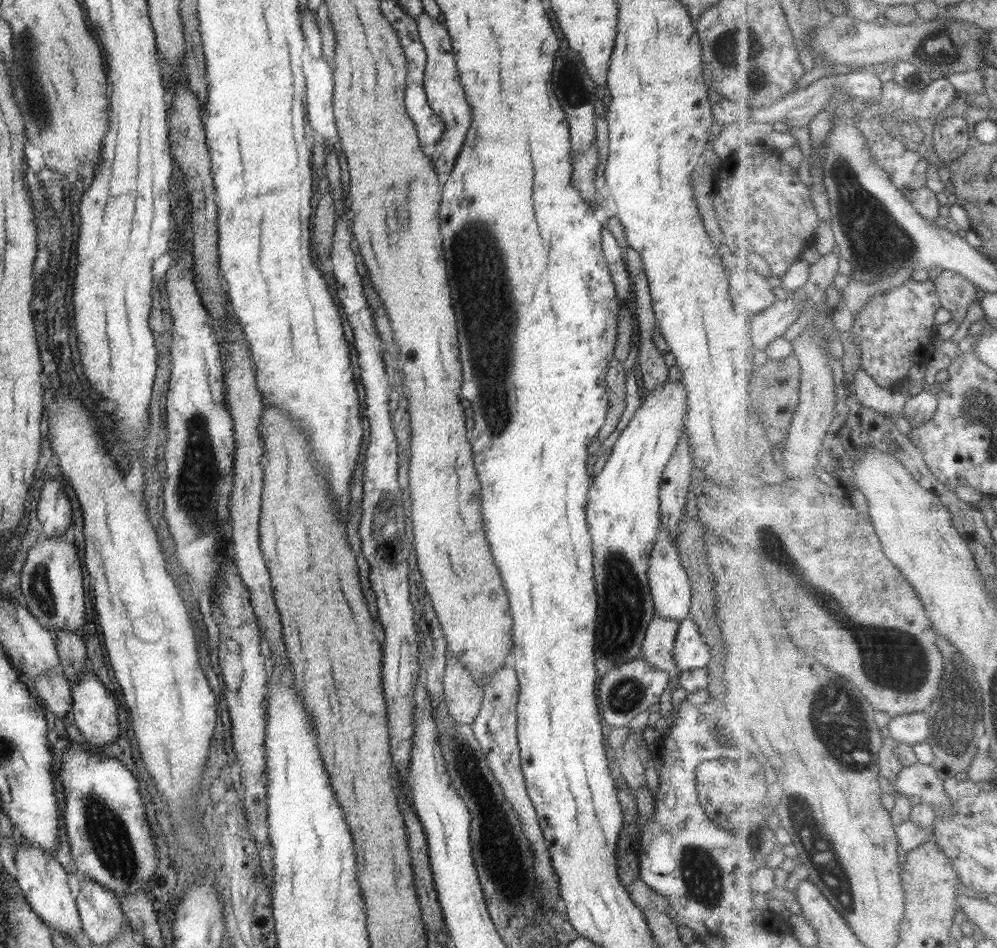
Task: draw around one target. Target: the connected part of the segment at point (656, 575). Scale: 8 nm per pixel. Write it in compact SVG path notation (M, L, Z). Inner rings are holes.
M663 522L659 528L652 552L650 552L647 577L656 614L665 619L674 619L677 621L688 618L691 601L691 581L681 563L674 540L671 540L671 536L665 530Z

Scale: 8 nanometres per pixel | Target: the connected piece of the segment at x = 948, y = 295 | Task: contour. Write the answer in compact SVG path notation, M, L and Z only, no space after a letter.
M945 270L936 282L943 308L952 313L960 324L968 316L970 306L978 300L980 287L964 275Z

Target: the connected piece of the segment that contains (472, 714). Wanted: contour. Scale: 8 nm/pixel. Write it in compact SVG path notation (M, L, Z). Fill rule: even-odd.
M447 656L443 691L449 714L458 724L472 725L483 702L483 689L474 682L466 666L456 656Z

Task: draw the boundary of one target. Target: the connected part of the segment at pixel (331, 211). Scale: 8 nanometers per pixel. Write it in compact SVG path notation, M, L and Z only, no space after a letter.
M326 191L318 200L314 218L312 218L311 247L324 263L331 256L333 247L333 235L336 223L336 210L332 194Z

